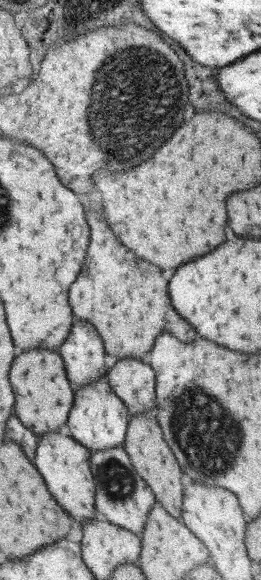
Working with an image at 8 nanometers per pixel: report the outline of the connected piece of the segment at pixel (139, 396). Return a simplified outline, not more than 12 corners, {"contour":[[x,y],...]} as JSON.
{"contour":[[122,358],[105,373],[128,414],[153,410],[154,371]]}

